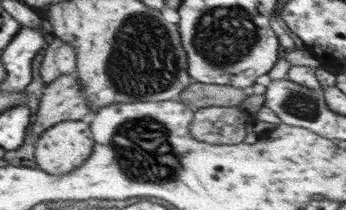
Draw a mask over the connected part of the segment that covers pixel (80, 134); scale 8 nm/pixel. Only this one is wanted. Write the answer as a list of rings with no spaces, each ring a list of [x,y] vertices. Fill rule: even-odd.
[[[88,119],[64,120],[37,136],[35,158],[37,168],[62,176],[80,168],[94,148]]]

